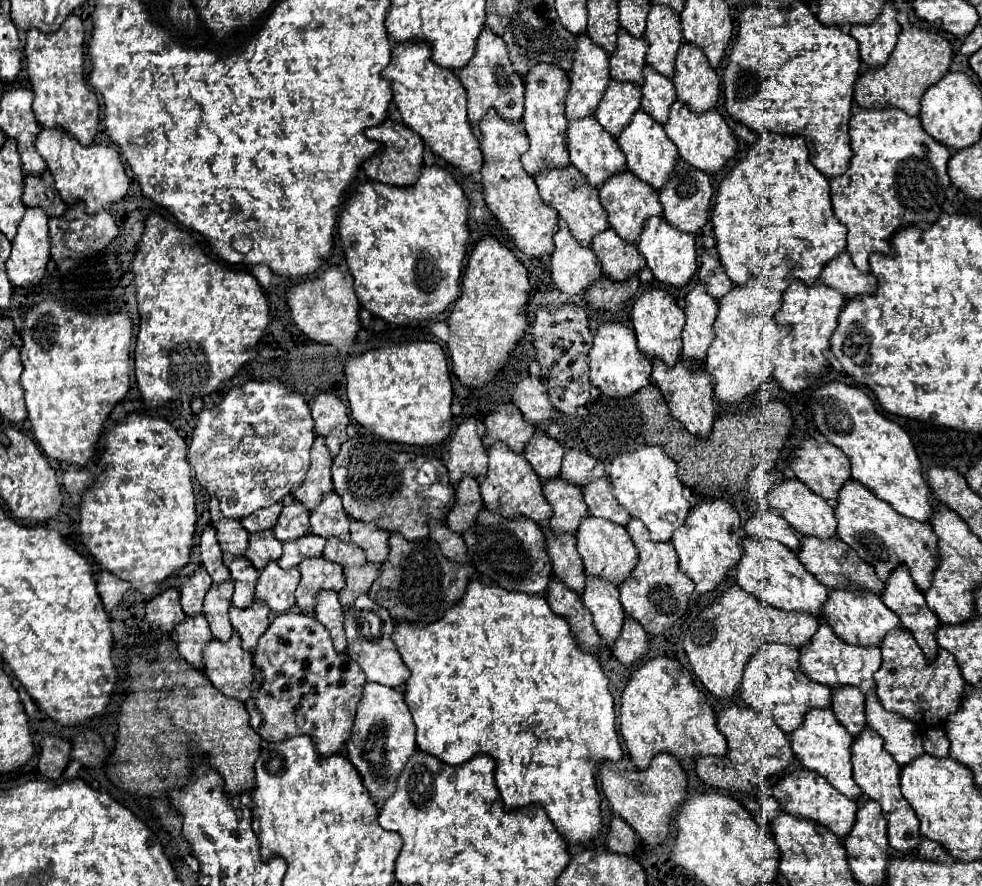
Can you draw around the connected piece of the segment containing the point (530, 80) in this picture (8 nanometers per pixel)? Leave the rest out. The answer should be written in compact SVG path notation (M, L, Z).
M538 63L534 65L524 81L524 131L530 141L530 149L522 155L524 169L534 175L538 171L550 167L564 167L570 163L568 147L566 147L566 125L568 119L564 115L564 97L568 93L568 73L552 63Z

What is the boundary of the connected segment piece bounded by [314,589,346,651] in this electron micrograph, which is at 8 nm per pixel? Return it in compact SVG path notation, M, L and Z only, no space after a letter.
M318 591L316 593L316 607L314 607L314 615L316 619L330 631L332 641L336 651L344 651L346 649L346 635L344 635L344 627L342 627L342 605L338 601L336 591Z

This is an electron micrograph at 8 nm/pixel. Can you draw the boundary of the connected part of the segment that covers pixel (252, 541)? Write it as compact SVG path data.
M268 529L266 531L258 531L258 533L250 533L246 557L250 559L250 563L256 569L262 569L268 561L276 561L280 557L280 553L282 553L280 545L282 543Z

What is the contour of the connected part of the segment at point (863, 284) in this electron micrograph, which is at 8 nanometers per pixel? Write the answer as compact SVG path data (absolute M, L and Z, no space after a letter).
M848 251L836 255L824 265L824 271L820 275L828 287L834 287L838 293L844 293L846 299L868 295L876 291L876 277L872 273L862 273L854 267L852 257Z

